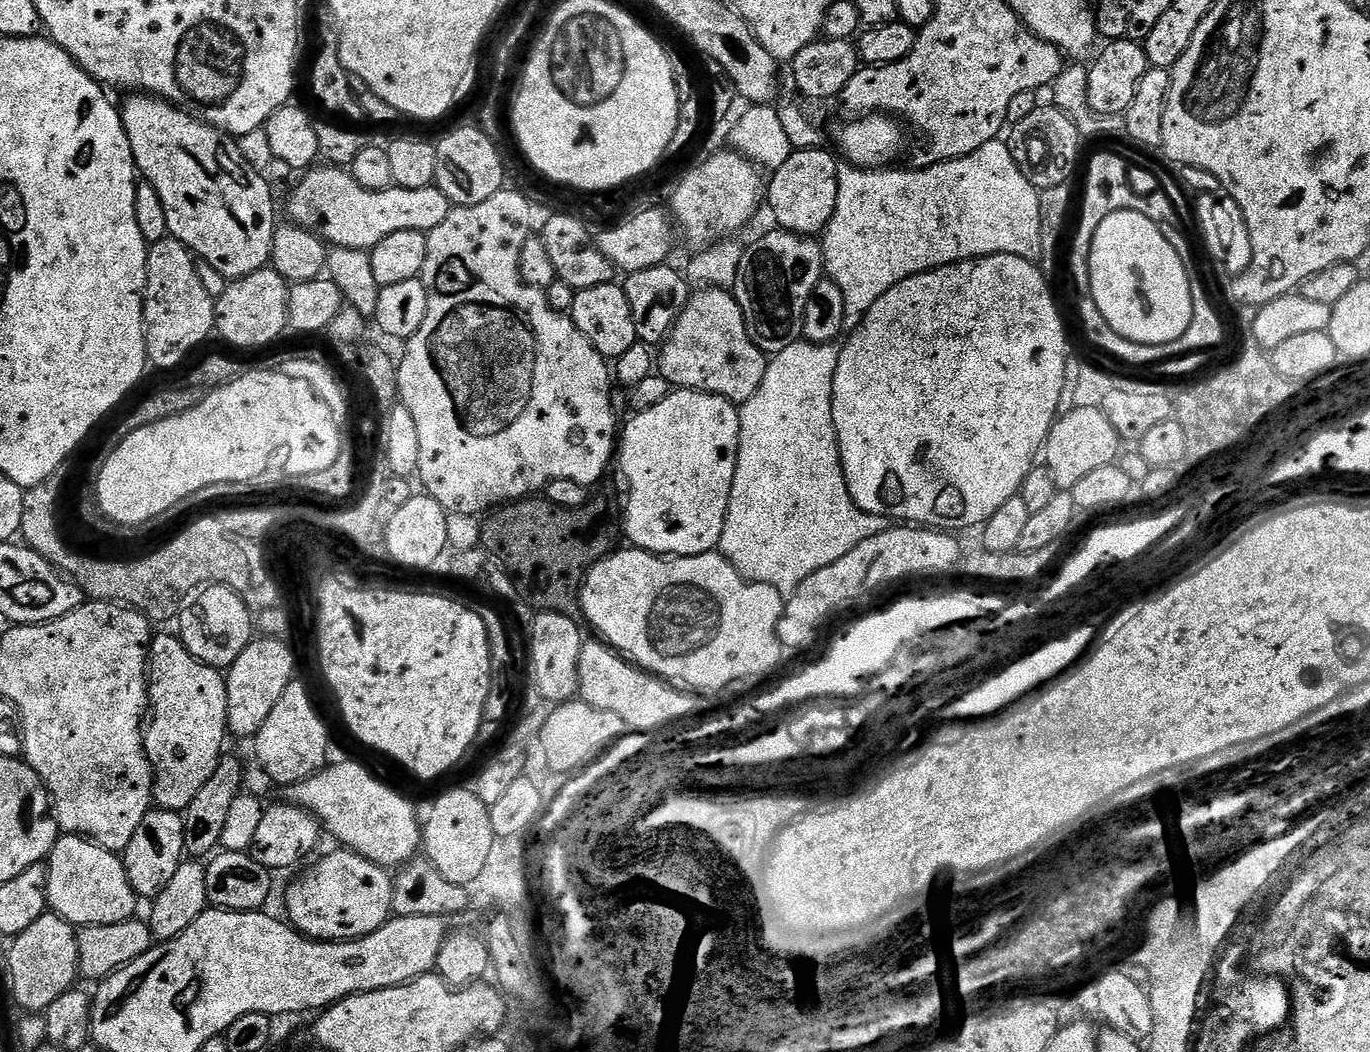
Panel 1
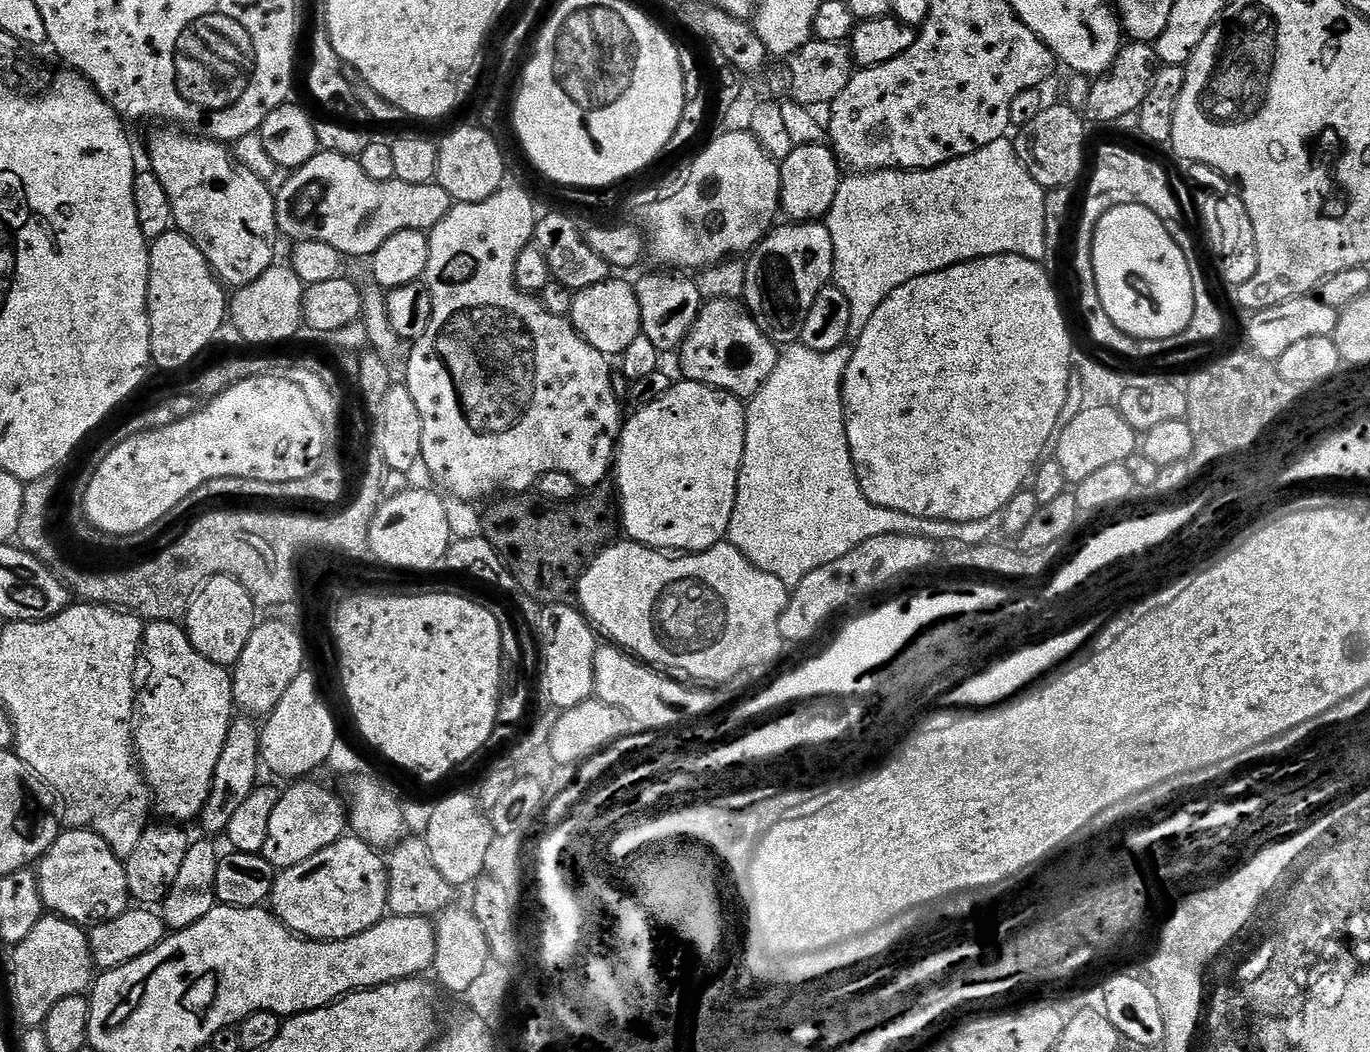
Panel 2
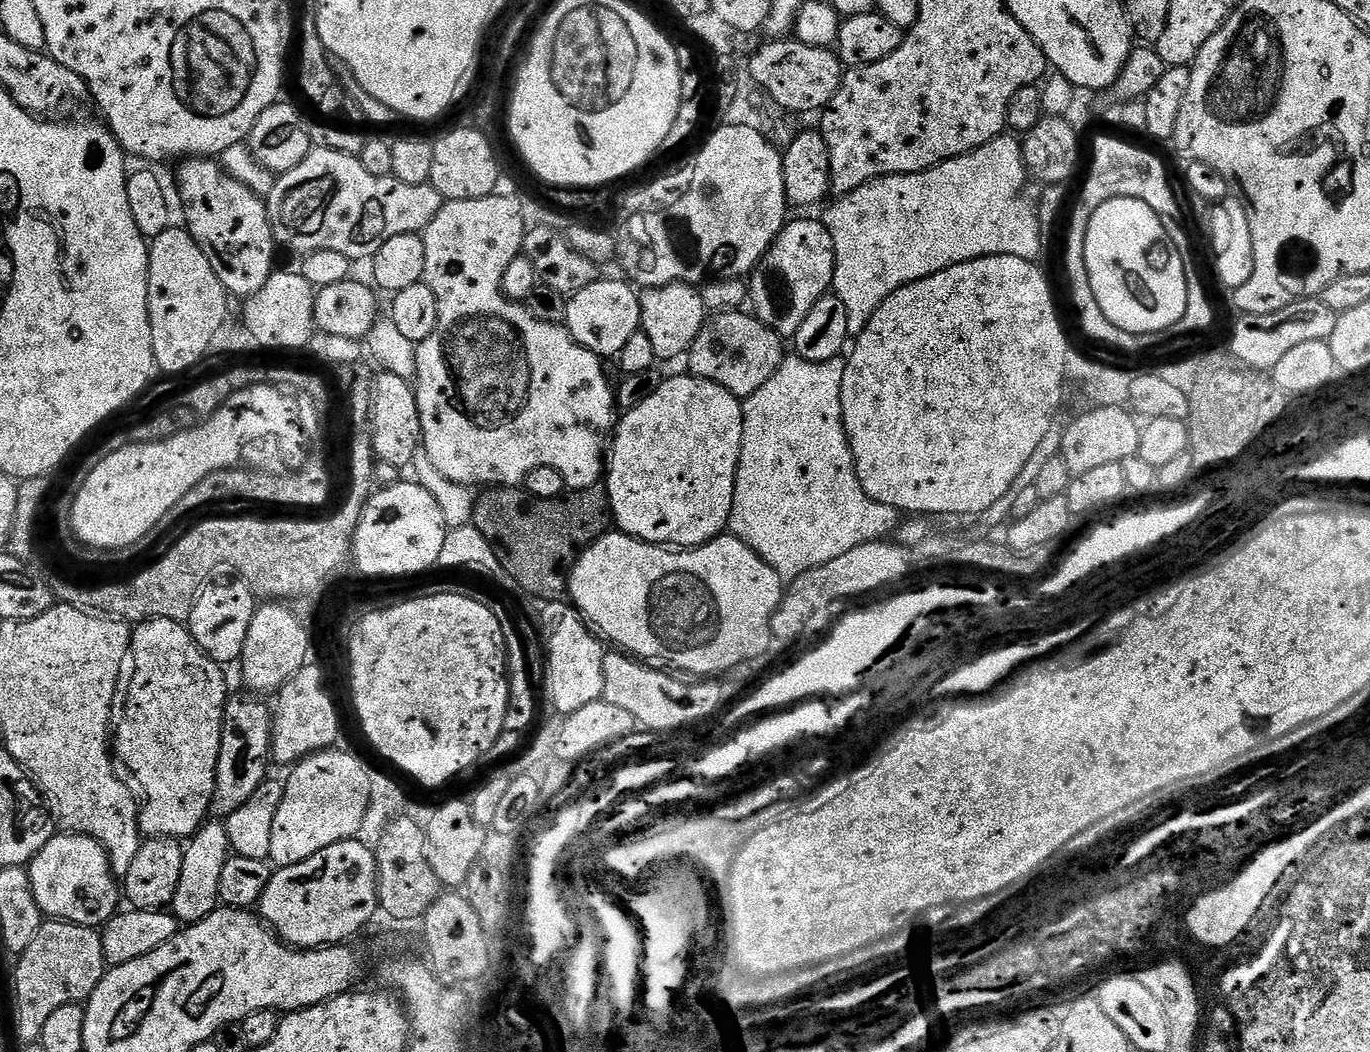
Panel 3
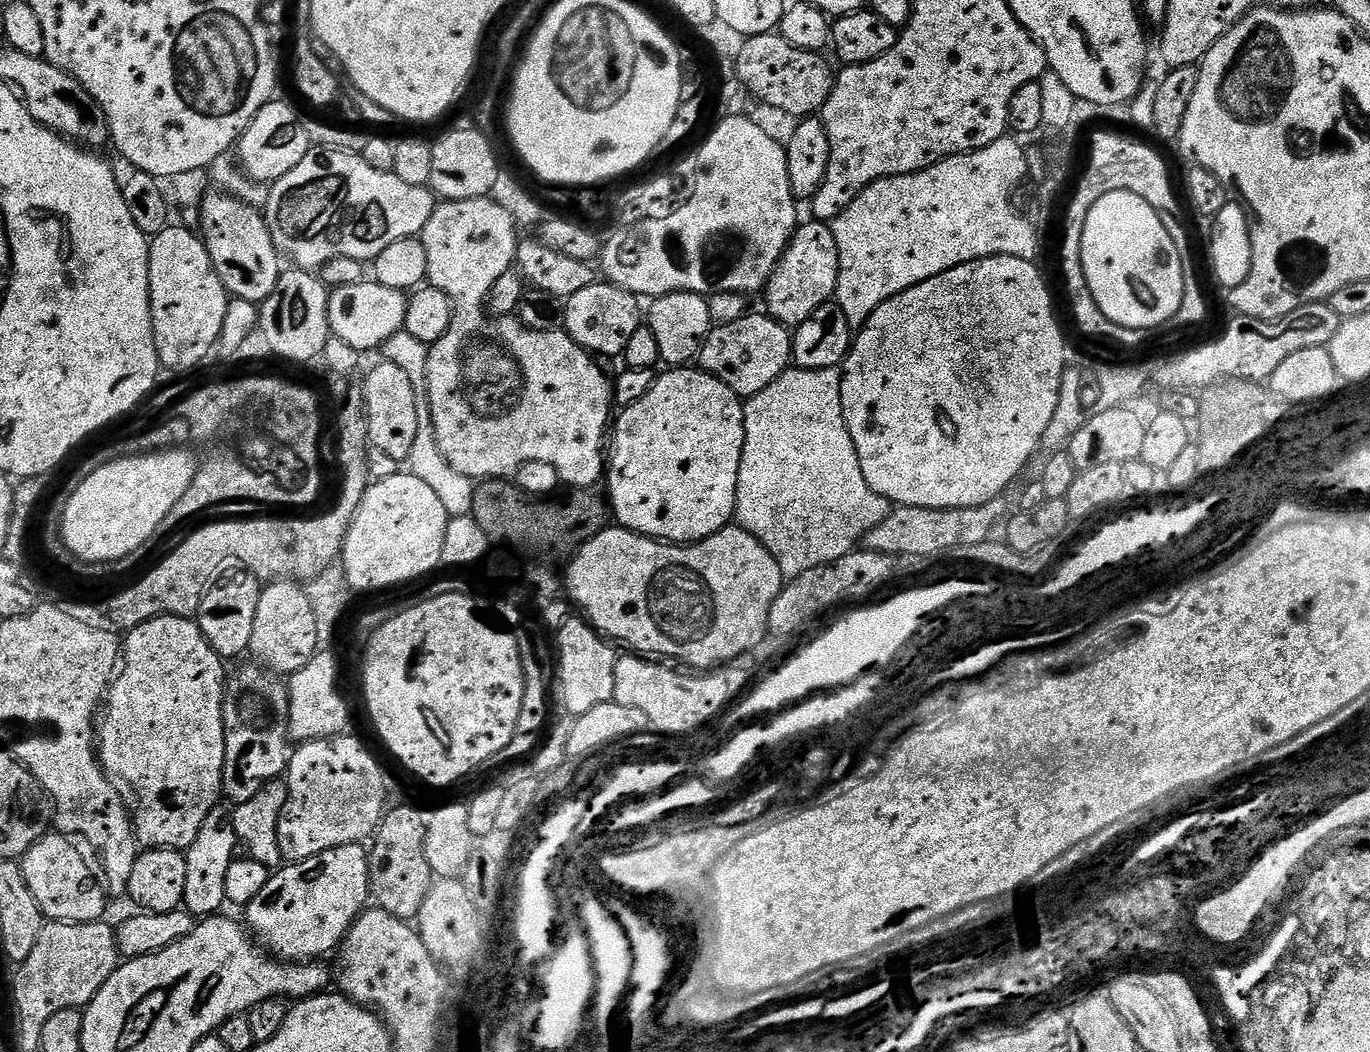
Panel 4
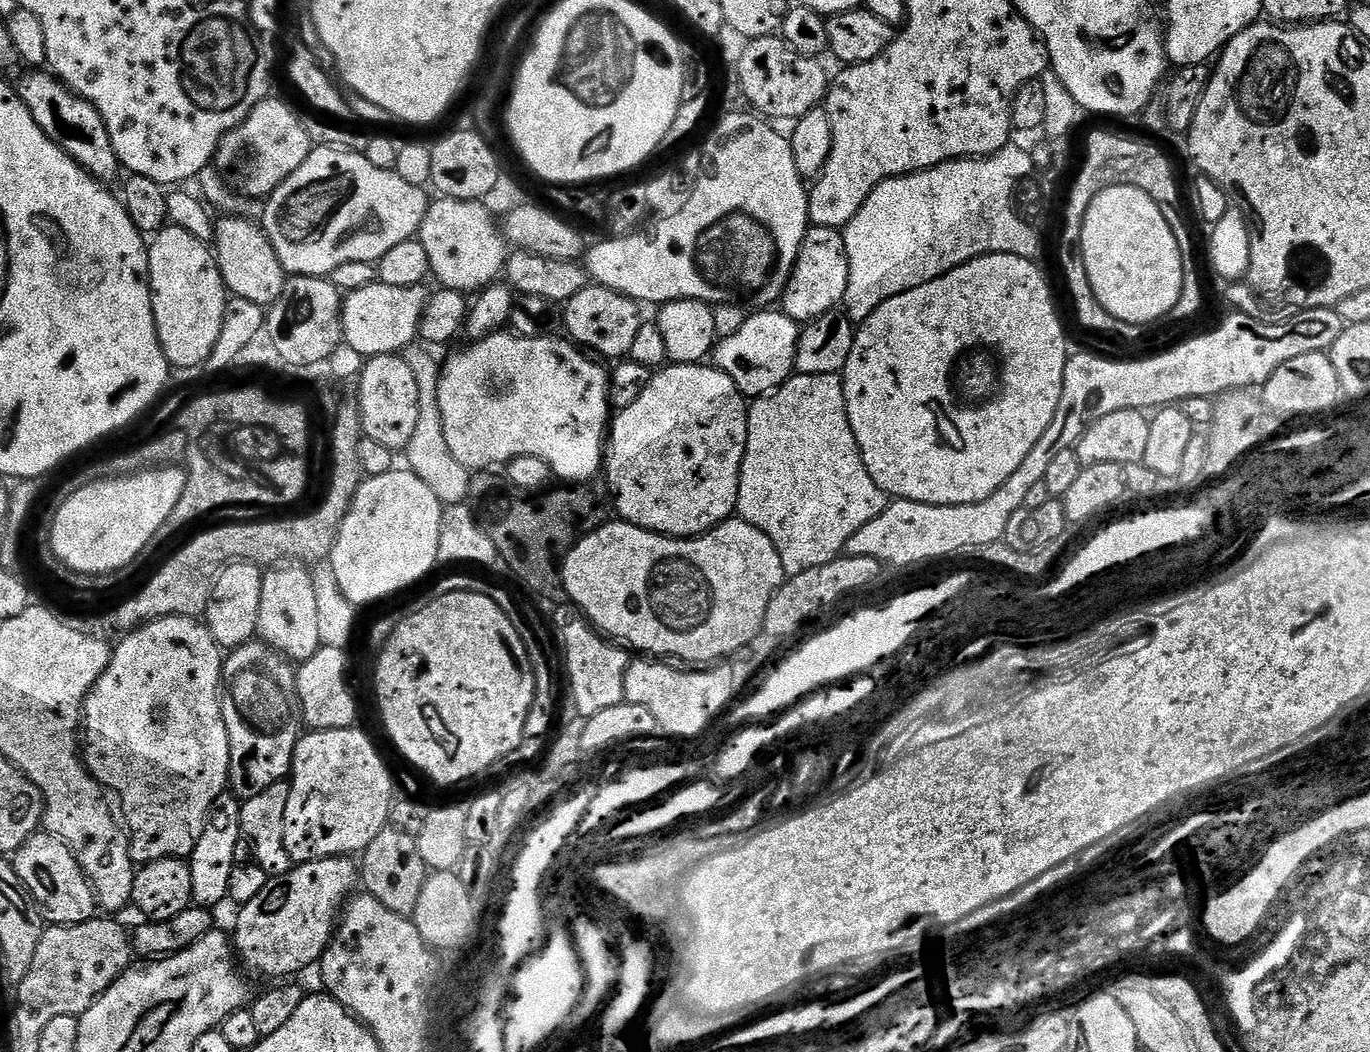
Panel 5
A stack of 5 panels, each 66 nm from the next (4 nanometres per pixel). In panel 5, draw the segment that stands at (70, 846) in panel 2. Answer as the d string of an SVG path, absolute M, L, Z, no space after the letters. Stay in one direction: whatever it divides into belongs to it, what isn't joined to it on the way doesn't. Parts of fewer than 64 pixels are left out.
M43 830L37 831L35 836L11 853L10 863L49 925L81 924L97 915L96 889L86 878L82 866L78 866L72 851L57 836Z

